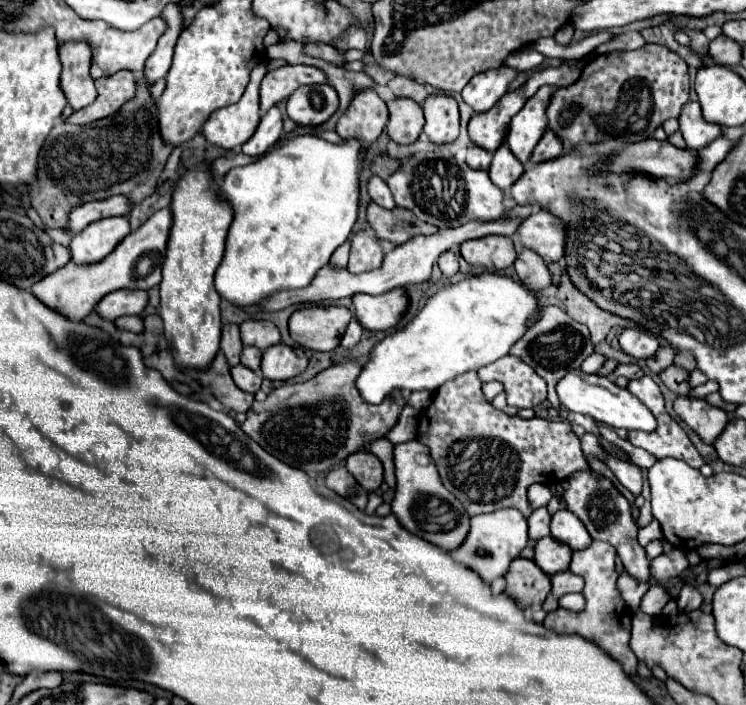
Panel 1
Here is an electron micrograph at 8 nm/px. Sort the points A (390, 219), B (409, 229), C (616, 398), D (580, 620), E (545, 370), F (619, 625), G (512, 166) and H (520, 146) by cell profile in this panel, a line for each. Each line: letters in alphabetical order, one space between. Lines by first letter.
A B
C
D F
E
G
H

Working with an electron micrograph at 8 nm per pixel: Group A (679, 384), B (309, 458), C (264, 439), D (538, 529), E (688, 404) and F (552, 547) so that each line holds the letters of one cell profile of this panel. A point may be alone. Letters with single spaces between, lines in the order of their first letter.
A
B C
D
E
F

